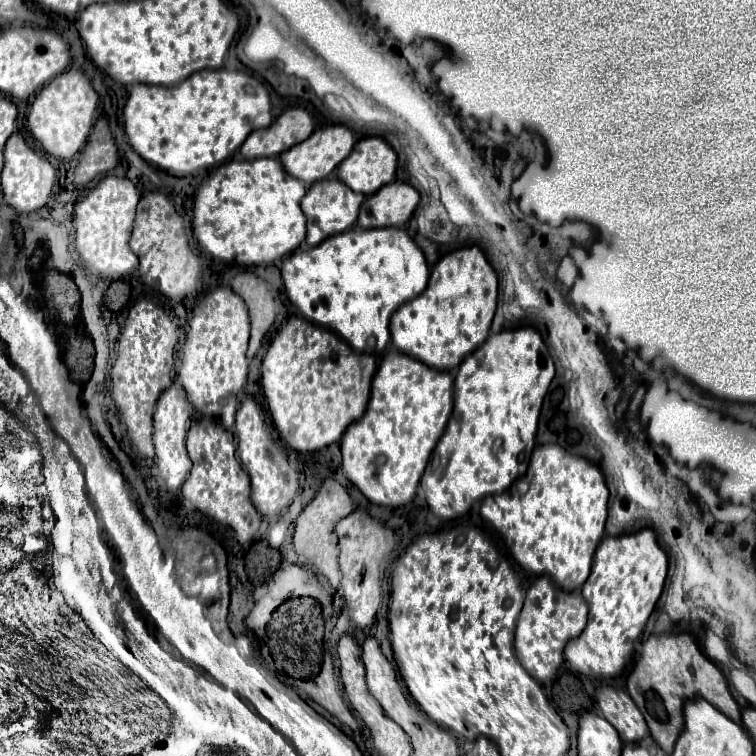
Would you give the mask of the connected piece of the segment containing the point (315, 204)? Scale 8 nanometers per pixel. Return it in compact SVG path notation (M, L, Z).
M322 179L322 181L316 181L306 197L302 199L302 211L308 219L308 231L306 231L306 243L310 247L318 245L320 241L336 235L336 233L342 233L346 229L350 229L358 217L358 211L360 211L360 205L364 201L364 195L360 193L354 193L352 189L348 189L342 181L338 179Z

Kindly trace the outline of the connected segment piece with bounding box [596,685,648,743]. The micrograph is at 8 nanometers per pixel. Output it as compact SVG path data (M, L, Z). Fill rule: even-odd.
M606 685L598 691L596 699L604 719L618 731L622 743L640 741L648 735L648 727L640 709L624 689Z

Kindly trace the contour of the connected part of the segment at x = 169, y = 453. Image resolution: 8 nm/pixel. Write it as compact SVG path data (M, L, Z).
M174 383L170 389L160 393L156 401L156 411L152 417L154 423L154 447L156 447L156 467L160 477L166 481L168 489L178 491L182 483L188 477L188 471L192 467L190 457L186 453L186 433L190 429L190 417L192 417L192 405L184 395L184 389Z

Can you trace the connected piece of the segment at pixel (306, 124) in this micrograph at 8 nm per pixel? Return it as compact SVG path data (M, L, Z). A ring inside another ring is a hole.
M292 107L284 111L278 119L274 119L268 129L252 131L240 147L240 155L248 161L256 157L278 157L292 145L298 145L300 141L308 139L312 131L314 123L308 111Z

